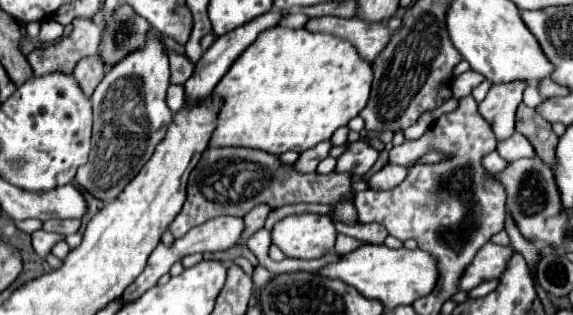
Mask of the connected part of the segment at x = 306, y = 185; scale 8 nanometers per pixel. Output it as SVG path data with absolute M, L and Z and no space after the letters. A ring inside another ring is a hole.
M207 148L189 176L187 200L183 210L169 224L175 238L181 238L193 226L199 226L217 216L243 218L253 206L267 204L279 208L297 202L319 202L337 204L341 198L351 198L351 174L301 174L291 164L283 164L277 154L265 154L253 148Z

